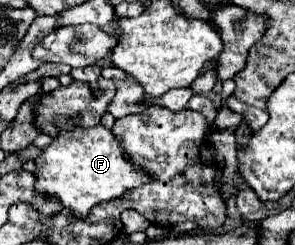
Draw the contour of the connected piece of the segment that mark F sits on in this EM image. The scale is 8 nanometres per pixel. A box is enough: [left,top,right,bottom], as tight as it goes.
[36,125,152,219]

